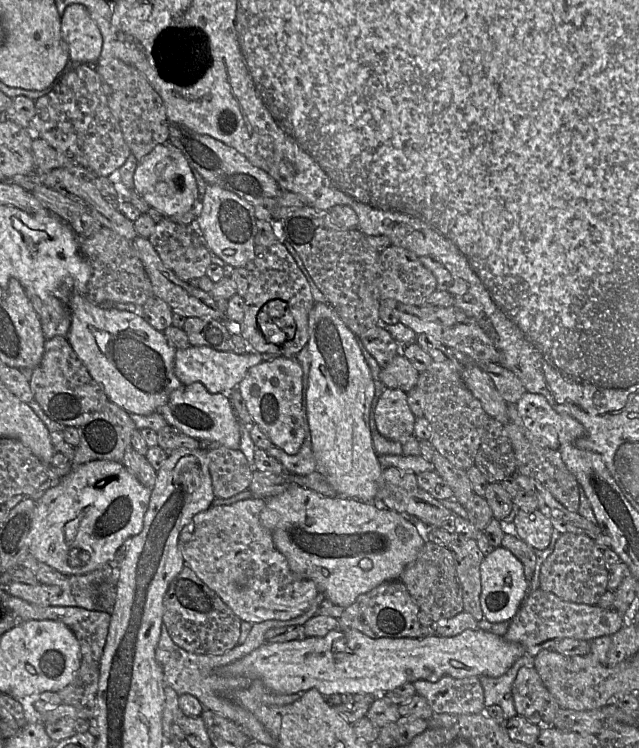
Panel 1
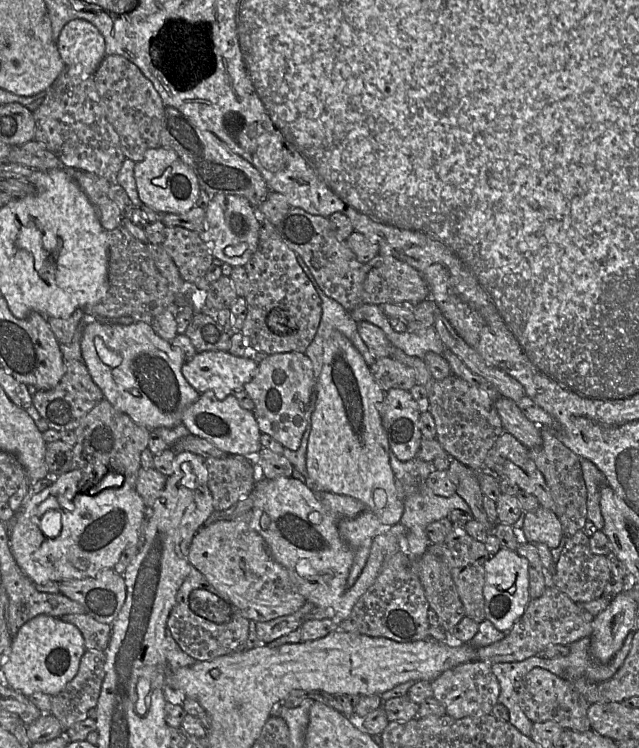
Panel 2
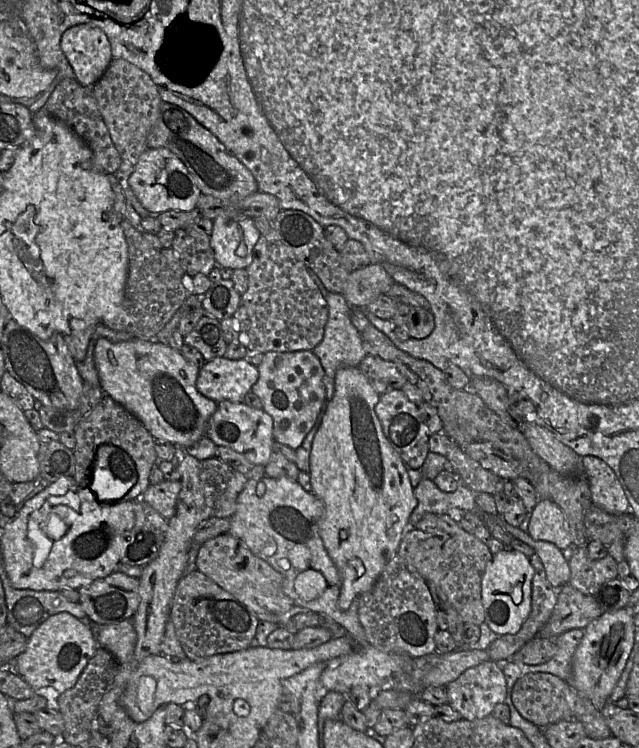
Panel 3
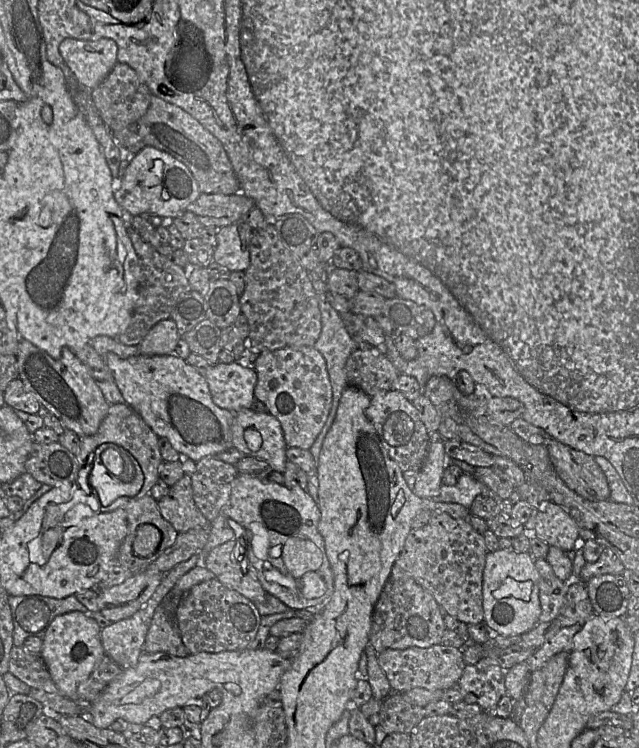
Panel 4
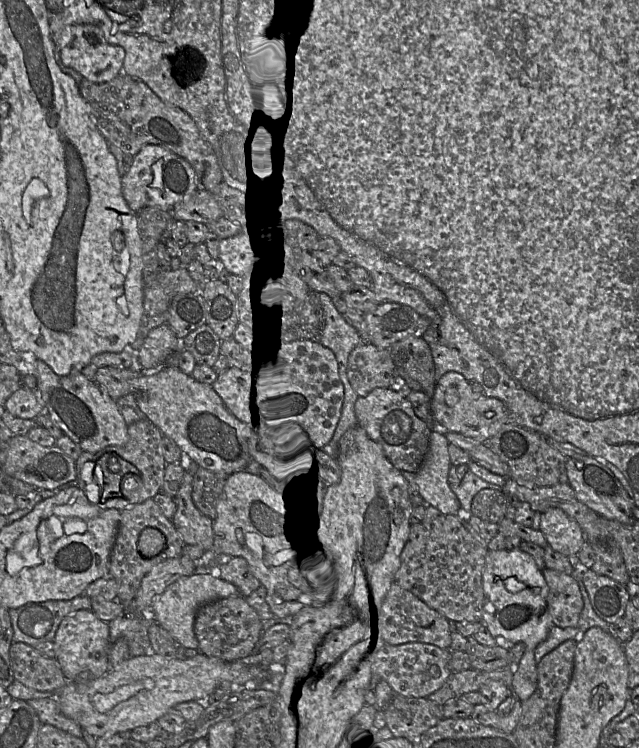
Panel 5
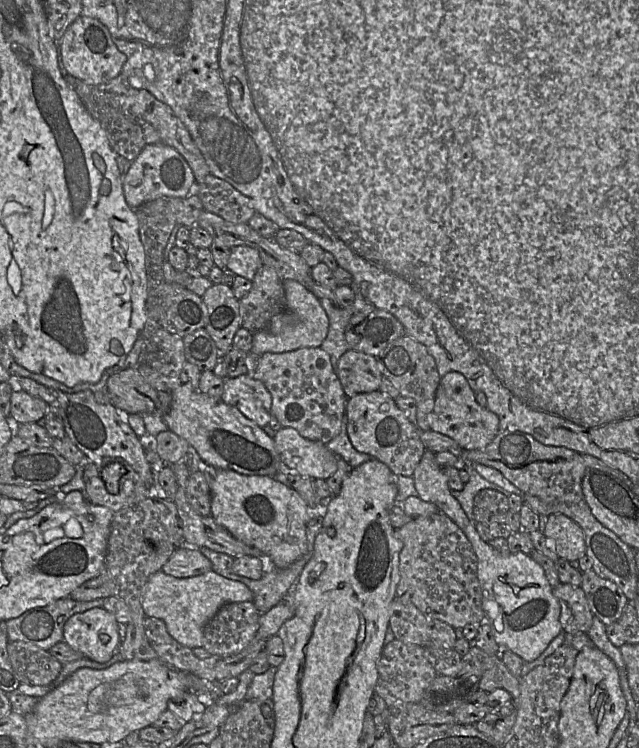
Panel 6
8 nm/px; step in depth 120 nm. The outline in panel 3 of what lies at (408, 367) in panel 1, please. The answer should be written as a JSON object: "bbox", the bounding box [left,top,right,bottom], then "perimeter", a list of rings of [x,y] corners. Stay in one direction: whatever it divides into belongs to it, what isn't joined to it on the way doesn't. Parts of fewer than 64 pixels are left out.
{"bbox":[358,355,408,395],"perimeter":[[[366,355],[358,368],[380,395],[392,390],[400,390],[408,381],[394,363],[378,356]]]}

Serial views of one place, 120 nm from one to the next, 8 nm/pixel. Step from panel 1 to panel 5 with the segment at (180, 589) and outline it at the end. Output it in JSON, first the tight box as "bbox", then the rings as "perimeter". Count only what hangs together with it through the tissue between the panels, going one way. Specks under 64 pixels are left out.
{"bbox":[194,594,263,661],"perimeter":[[[236,594],[202,605],[195,617],[194,632],[198,650],[210,657],[224,661],[237,661],[249,656],[262,635],[263,620],[246,599]]]}

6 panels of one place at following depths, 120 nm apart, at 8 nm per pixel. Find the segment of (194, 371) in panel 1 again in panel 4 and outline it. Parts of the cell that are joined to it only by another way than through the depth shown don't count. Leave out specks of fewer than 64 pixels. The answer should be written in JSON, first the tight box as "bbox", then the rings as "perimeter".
{"bbox":[204,361,257,413],"perimeter":[[[237,361],[216,363],[206,369],[204,377],[215,405],[233,413],[251,409],[257,383],[253,367]]]}

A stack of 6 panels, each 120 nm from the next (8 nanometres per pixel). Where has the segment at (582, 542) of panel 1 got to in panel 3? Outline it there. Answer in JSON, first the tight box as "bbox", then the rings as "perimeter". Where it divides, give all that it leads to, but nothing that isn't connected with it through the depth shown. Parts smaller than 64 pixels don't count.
{"bbox":[568,545,618,596],"perimeter":[[[586,545],[573,547],[568,564],[571,572],[568,584],[585,595],[595,596],[605,582],[618,578],[616,560],[608,554],[600,560],[593,560]]]}

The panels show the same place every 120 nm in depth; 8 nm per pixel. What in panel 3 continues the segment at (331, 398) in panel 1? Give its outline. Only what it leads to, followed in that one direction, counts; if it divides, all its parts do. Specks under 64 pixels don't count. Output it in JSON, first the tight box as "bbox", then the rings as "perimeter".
{"bbox":[309,367,417,610],"perimeter":[[[358,367],[339,368],[335,374],[333,397],[327,402],[312,443],[309,469],[312,493],[324,505],[319,532],[328,555],[341,575],[337,602],[341,610],[347,610],[356,598],[374,587],[388,561],[397,554],[408,531],[409,517],[417,506],[414,488],[407,474],[408,466],[386,439],[375,413],[380,396]]]}

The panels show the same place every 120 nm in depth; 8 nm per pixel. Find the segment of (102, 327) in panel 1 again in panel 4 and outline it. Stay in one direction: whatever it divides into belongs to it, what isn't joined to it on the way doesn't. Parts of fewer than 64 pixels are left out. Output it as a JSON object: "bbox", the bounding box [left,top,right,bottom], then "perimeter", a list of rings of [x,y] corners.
{"bbox":[103,352,235,462],"perimeter":[[[111,352],[105,354],[103,358],[125,403],[141,416],[158,437],[166,438],[180,455],[198,462],[204,457],[213,457],[232,447],[231,424],[235,413],[213,403],[205,377],[185,360],[174,354],[137,355],[122,359]]]}

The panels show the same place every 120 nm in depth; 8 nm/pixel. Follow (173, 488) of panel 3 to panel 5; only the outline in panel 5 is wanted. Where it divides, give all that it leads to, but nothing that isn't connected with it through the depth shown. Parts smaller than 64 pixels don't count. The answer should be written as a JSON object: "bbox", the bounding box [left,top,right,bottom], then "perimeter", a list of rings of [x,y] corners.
{"bbox":[172,471,214,550],"perimeter":[[[185,471],[175,497],[176,512],[172,523],[184,544],[200,545],[204,550],[212,547],[214,541],[213,520],[201,513],[192,501],[193,475]]]}

